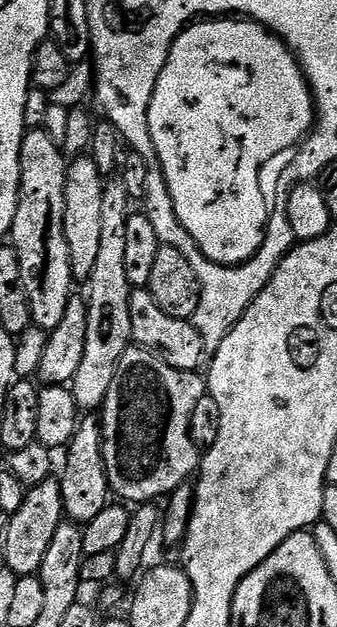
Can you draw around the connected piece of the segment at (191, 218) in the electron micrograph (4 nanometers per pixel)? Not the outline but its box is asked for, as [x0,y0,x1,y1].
[149,18,315,261]

